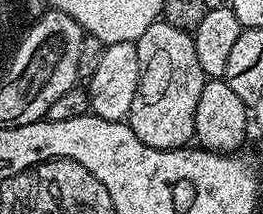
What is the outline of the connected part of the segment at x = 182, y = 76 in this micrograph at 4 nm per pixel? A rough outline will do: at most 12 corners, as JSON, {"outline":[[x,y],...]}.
{"outline":[[164,22],[136,40],[127,117],[152,148],[194,139],[206,77],[190,33]]}

